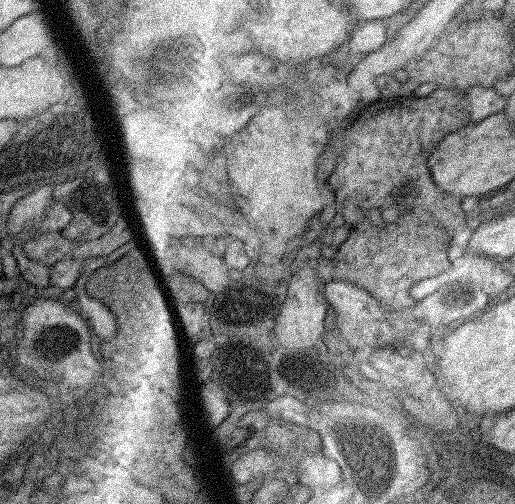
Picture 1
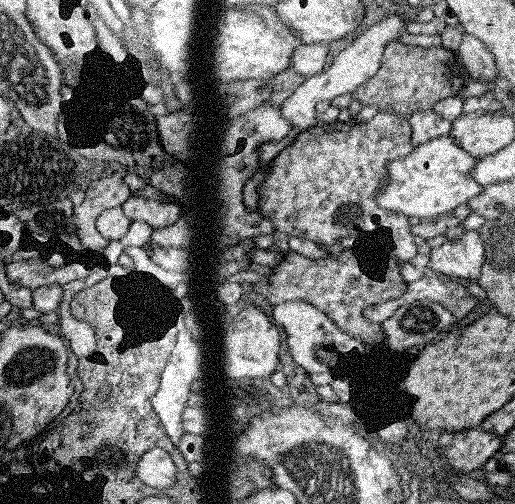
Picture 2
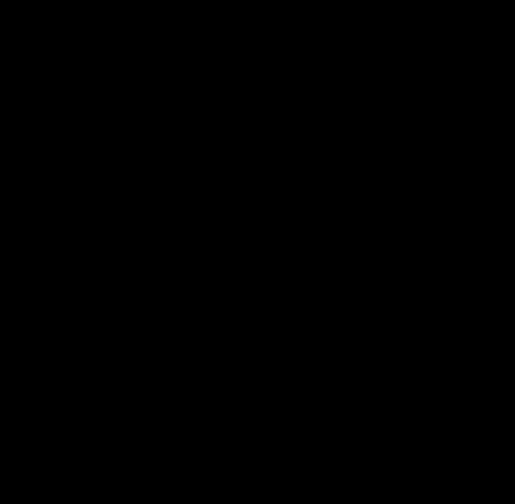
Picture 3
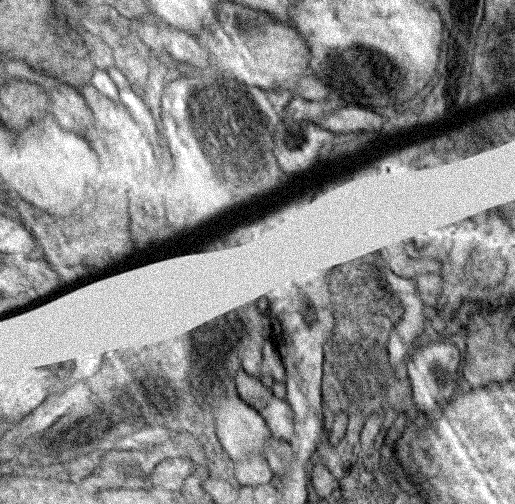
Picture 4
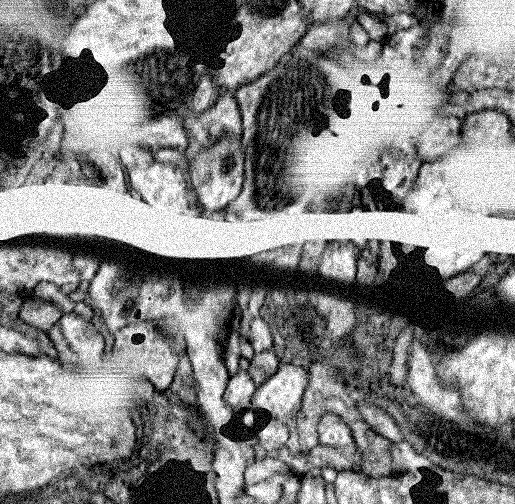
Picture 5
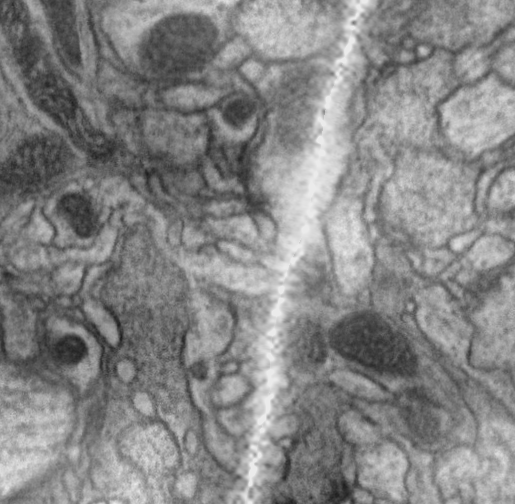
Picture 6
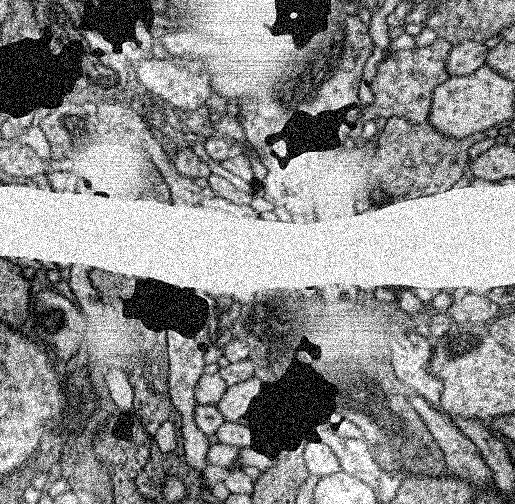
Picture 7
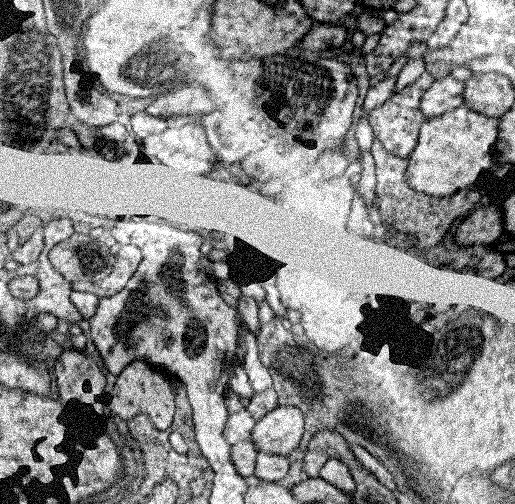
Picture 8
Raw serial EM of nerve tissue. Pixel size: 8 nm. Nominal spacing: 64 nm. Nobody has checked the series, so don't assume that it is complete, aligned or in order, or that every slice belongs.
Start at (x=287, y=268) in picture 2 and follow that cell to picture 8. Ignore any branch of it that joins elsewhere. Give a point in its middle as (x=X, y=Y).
(x=404, y=212)

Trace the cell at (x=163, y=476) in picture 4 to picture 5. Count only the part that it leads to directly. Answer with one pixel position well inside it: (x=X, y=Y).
(x=333, y=430)

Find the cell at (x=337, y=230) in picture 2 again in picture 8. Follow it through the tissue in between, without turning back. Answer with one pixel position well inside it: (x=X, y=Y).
(x=395, y=125)

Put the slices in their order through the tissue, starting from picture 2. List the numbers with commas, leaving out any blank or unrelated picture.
2, 1, 6, 7, 4, 8, 5

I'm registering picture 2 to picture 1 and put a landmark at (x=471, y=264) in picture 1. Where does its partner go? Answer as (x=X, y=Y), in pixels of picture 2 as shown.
(x=432, y=287)

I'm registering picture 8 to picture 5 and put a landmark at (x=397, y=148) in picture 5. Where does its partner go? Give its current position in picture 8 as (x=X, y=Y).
(x=395, y=113)

